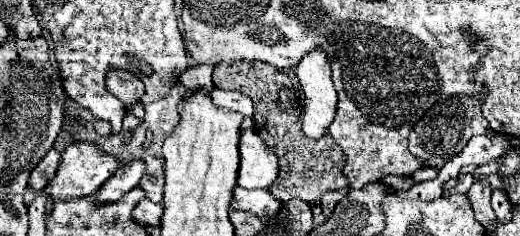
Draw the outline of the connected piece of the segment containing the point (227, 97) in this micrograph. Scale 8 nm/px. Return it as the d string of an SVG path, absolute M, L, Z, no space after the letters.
M212 89L212 103L218 105L218 107L224 107L228 111L236 111L236 113L242 113L246 117L252 117L254 115L254 105L252 105L252 99L246 97L244 93L238 93L238 91L222 91L222 89Z

